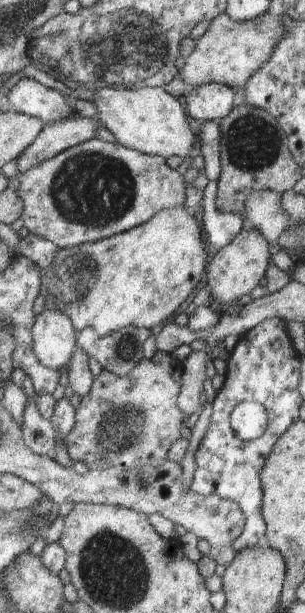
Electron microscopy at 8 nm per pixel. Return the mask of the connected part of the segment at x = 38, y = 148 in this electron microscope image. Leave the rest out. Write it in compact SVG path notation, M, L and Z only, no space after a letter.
M79 115L45 124L38 138L16 160L18 173L24 174L30 166L38 166L38 162L44 162L46 158L55 158L64 150L96 139L96 132L100 128L106 129L106 126L99 119Z

